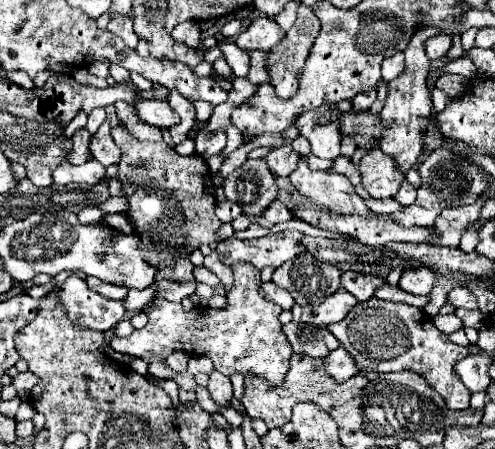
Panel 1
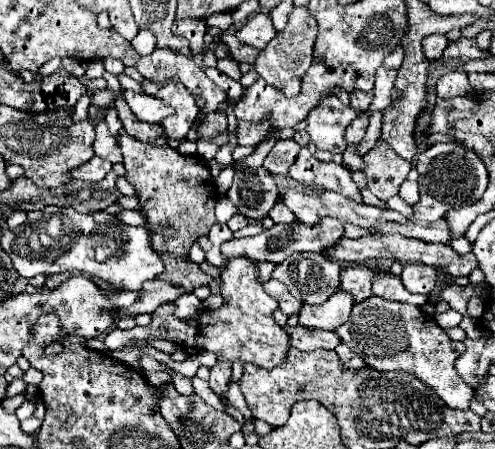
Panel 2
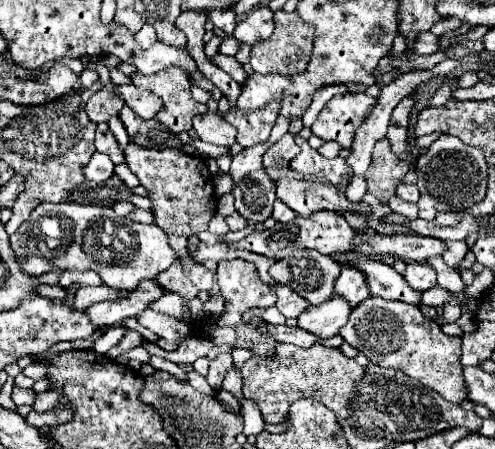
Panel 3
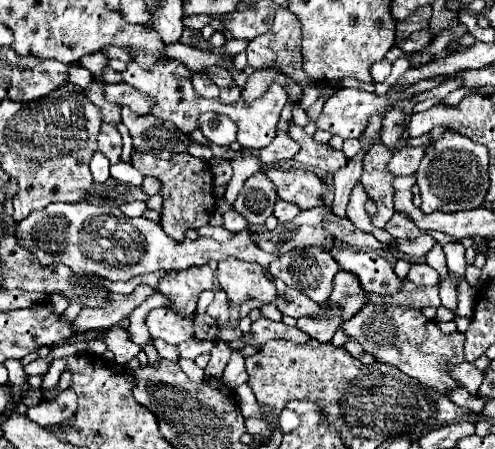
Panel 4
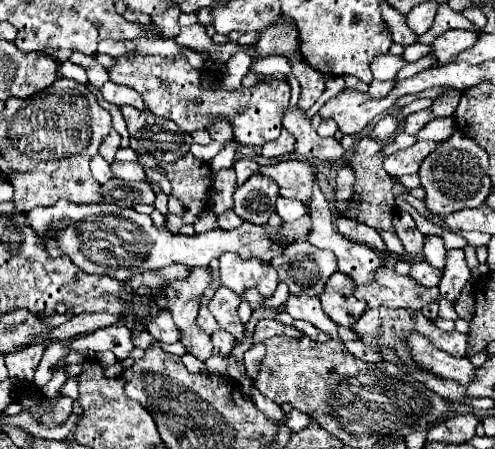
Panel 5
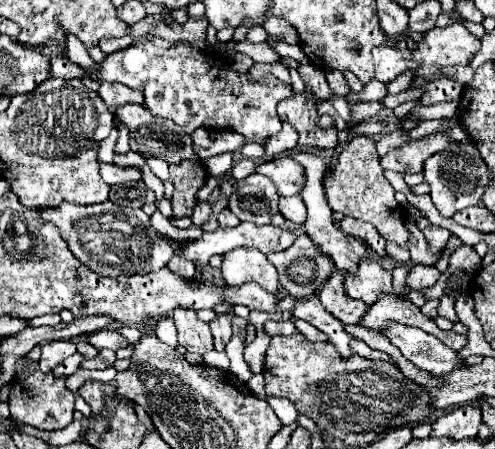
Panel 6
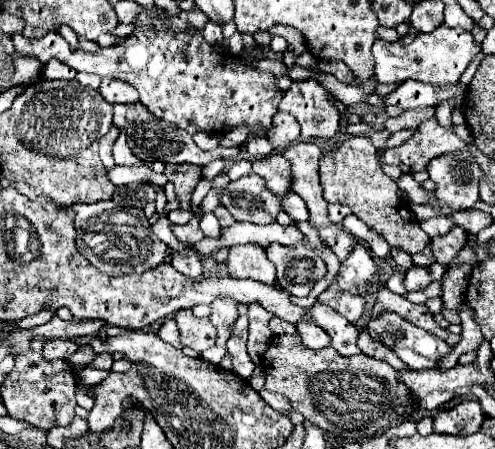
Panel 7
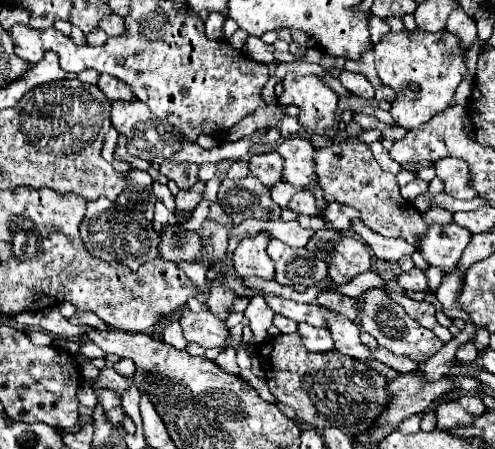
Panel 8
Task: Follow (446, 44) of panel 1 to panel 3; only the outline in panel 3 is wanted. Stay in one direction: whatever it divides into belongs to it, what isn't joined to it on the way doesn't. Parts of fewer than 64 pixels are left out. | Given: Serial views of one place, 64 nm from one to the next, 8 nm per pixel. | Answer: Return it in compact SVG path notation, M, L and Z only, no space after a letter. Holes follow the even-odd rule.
M422 32L414 44L414 52L416 54L434 54L438 52L440 46L440 38L432 32Z

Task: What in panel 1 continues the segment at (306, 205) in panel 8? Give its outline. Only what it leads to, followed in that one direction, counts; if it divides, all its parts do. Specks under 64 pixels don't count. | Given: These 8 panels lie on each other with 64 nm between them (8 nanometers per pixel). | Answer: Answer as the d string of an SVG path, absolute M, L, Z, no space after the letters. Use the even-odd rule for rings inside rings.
M274 200L272 204L270 204L270 208L268 210L264 210L264 214L262 214L268 222L272 222L272 224L278 224L278 222L286 222L286 220L292 220L292 214L290 214L290 210L282 204L282 202L278 202L278 200Z

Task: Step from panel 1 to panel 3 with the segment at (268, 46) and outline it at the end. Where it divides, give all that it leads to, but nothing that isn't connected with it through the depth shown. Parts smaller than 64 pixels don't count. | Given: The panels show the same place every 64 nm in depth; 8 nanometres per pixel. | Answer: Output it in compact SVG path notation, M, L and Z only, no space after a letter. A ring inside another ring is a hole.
M268 6L256 8L254 12L248 12L238 18L238 24L234 28L234 38L246 44L258 44L272 36L274 32L274 20L272 10Z

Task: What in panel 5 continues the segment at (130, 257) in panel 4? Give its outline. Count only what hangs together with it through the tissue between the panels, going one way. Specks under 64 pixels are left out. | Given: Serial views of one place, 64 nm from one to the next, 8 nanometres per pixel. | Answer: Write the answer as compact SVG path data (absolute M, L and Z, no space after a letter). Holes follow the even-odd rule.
M58 200L52 206L46 208L34 208L26 214L26 226L30 226L36 234L42 236L44 250L48 252L50 258L56 256L68 256L82 272L88 274L98 274L98 276L112 276L114 280L128 280L134 274L142 274L148 270L158 270L162 266L170 264L182 264L188 268L194 266L208 266L212 258L220 258L224 252L236 252L240 258L260 258L262 262L270 262L272 258L280 256L284 250L272 236L266 232L266 228L244 222L236 230L216 230L216 232L206 232L206 234L196 234L196 236L184 236L184 234L170 234L164 228L156 228L146 214L138 214L128 210L128 220L120 220L114 224L112 222L112 204L72 204L68 200Z

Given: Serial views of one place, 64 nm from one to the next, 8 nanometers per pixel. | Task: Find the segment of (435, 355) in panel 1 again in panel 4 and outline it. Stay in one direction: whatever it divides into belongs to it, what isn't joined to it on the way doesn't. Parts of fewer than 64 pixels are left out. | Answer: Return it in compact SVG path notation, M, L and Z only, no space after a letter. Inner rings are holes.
M364 304L352 320L342 324L342 330L350 340L358 342L364 352L372 354L376 362L392 364L404 374L416 378L418 382L436 388L440 394L450 394L460 386L458 380L450 376L450 366L464 362L464 334L444 334L434 320L428 320L418 308L410 306L386 306L386 304Z

